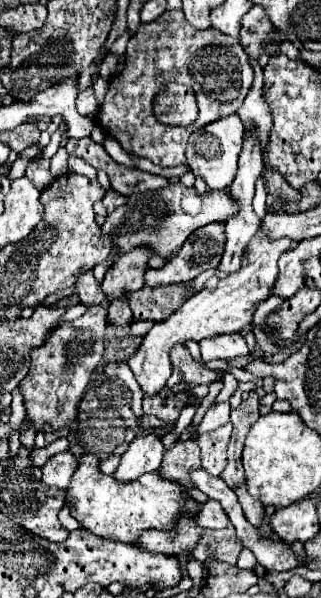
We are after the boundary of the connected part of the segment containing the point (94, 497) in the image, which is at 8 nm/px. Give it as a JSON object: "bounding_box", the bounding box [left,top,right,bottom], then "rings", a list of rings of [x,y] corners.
{"bounding_box":[66,455,190,543],"rings":[[[94,455],[78,457],[78,469],[72,475],[66,503],[70,505],[72,517],[80,523],[80,527],[88,529],[98,537],[106,537],[112,541],[134,543],[148,529],[172,529],[184,513],[184,501],[190,497],[180,485],[172,481],[162,481],[158,473],[148,473],[120,485],[110,475],[102,475],[98,469],[100,461]]]}

